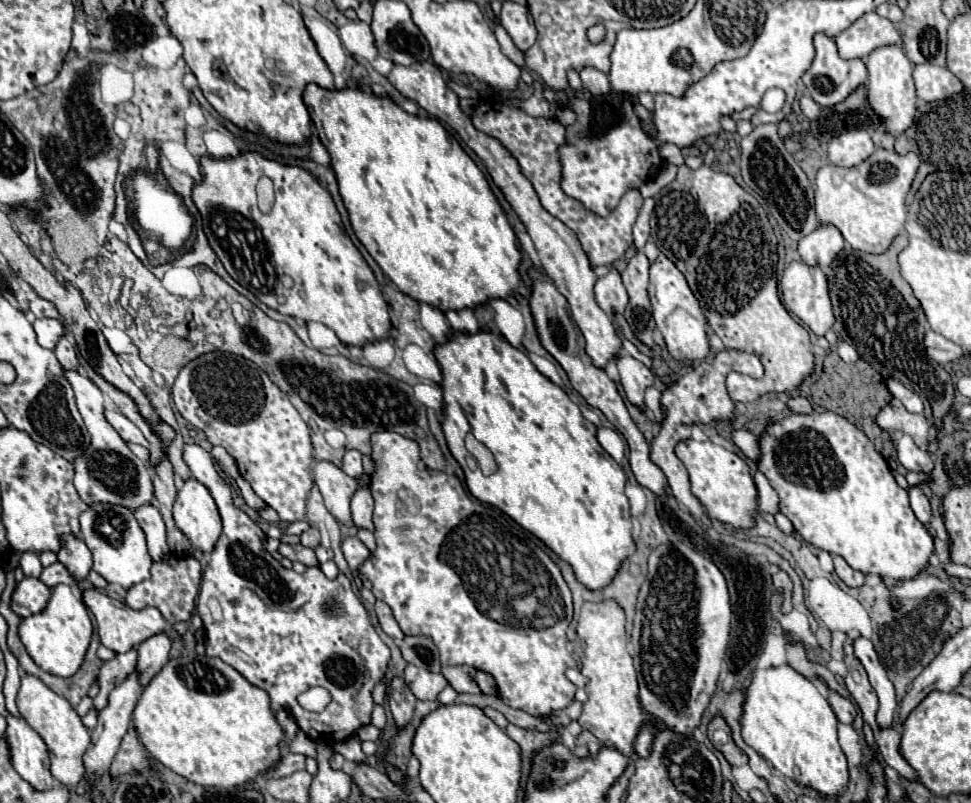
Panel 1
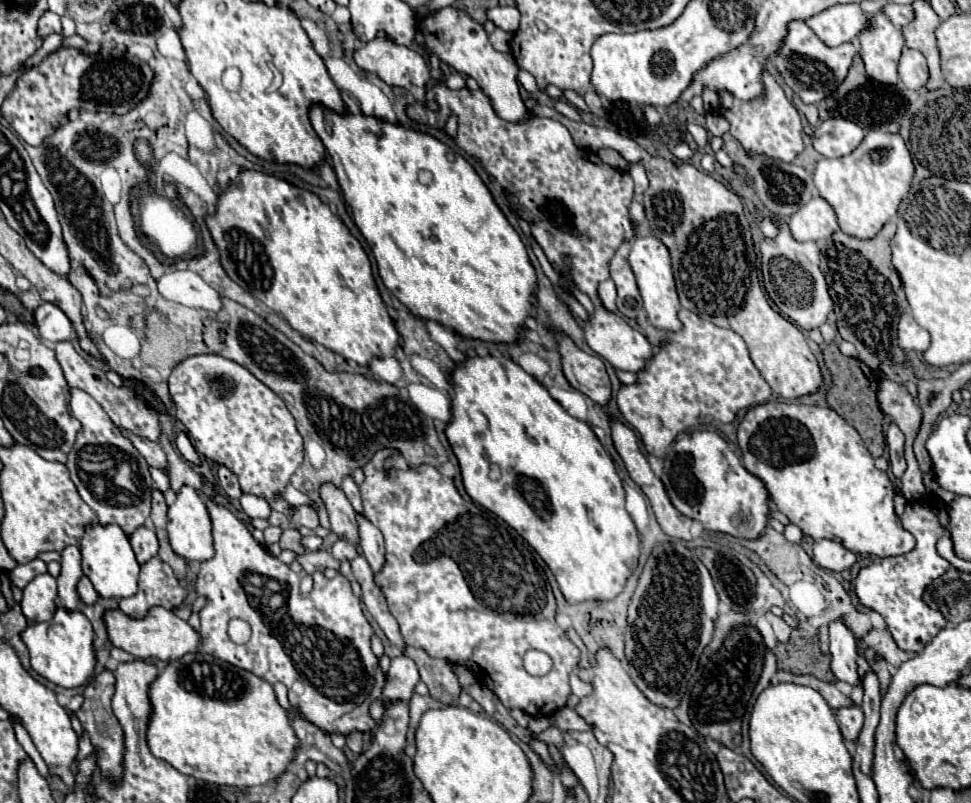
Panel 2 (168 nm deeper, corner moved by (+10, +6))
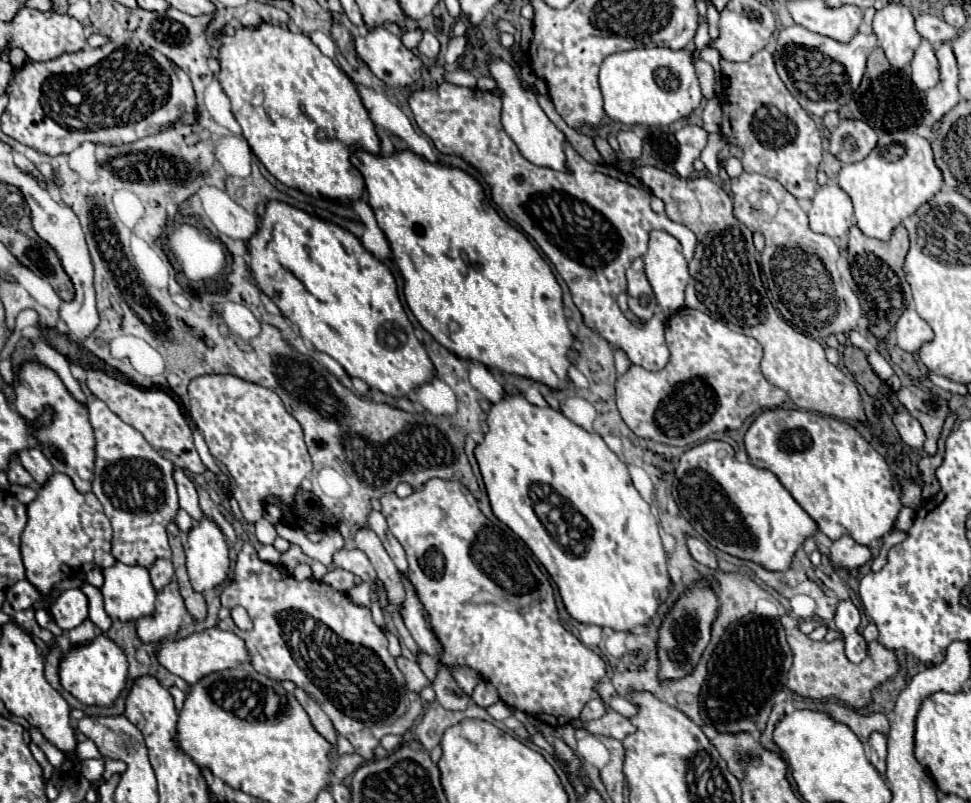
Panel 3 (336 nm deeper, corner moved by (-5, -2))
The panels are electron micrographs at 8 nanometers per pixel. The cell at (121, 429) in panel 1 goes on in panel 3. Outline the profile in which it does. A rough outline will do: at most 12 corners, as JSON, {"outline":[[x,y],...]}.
{"outline":[[174,468],[180,506],[200,520],[204,514],[198,506],[194,482],[184,470]]}

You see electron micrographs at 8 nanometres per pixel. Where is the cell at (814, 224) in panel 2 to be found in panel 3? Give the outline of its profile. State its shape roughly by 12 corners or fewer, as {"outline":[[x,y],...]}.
{"outline":[[838,184],[816,192],[812,232],[842,238],[854,224],[852,202]]}

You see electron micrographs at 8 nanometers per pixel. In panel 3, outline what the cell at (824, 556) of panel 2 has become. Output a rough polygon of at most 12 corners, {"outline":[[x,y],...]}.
{"outline":[[842,536],[830,546],[832,568],[856,570],[872,560],[870,548]]}

